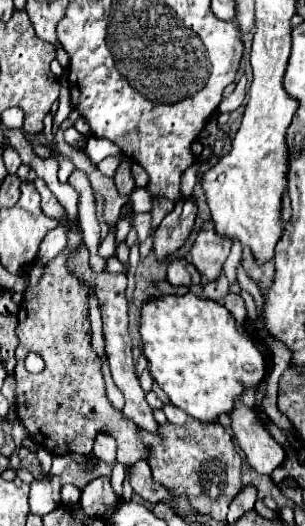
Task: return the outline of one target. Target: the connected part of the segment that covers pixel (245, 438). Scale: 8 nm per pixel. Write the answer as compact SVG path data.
M237 402L235 410L231 412L231 420L235 438L253 470L257 470L259 474L269 474L269 470L275 470L285 464L285 450L275 442L275 438L269 434L269 430L259 420L253 408L247 408L243 402Z

